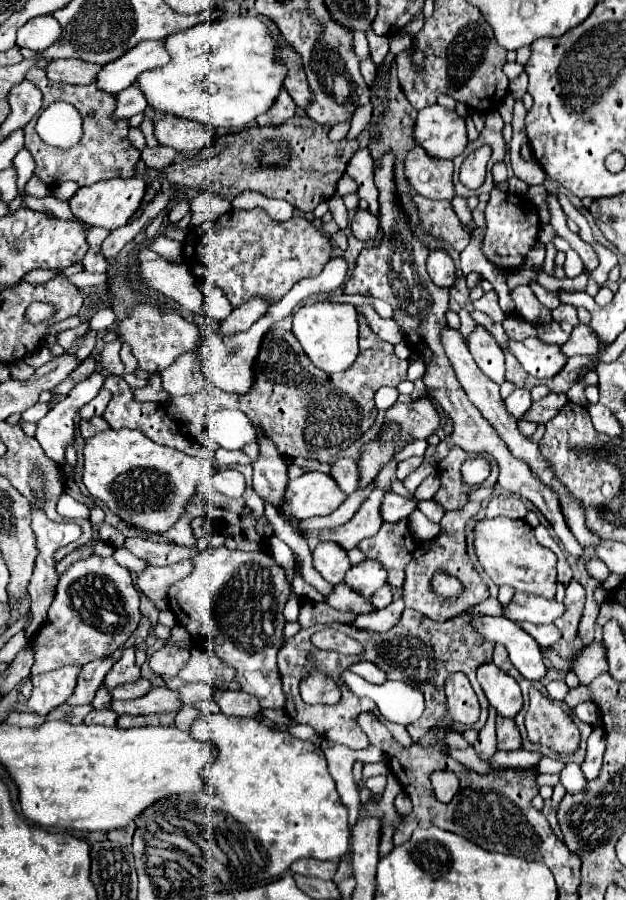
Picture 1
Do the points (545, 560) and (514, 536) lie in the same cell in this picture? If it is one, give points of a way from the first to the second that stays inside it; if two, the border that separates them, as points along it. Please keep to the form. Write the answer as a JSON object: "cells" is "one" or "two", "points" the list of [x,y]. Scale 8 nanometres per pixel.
{"cells":"one","points":[[526,554]]}

